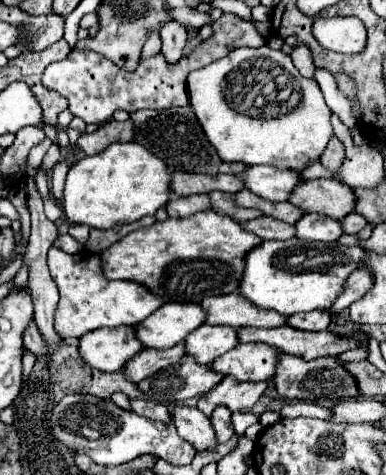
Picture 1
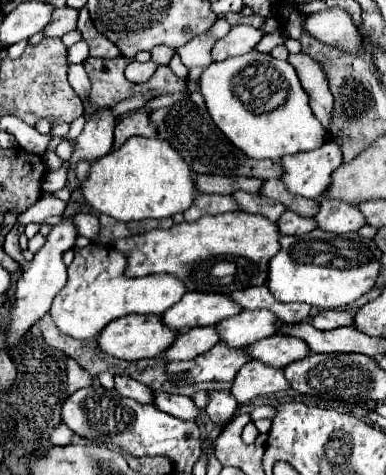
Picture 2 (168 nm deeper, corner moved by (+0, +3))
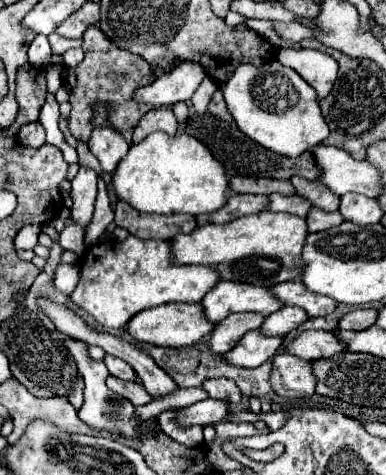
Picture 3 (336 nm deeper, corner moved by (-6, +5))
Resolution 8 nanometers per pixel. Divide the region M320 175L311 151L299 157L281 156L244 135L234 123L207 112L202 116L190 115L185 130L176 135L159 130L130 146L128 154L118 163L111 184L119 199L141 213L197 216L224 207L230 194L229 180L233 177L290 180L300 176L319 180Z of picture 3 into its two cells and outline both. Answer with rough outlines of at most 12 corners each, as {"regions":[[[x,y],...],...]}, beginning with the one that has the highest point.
{"regions":[[[190,115],[184,131],[230,179],[319,180],[311,151],[281,156],[234,123]],[[159,130],[111,184],[141,213],[224,207],[224,165],[197,137]]]}

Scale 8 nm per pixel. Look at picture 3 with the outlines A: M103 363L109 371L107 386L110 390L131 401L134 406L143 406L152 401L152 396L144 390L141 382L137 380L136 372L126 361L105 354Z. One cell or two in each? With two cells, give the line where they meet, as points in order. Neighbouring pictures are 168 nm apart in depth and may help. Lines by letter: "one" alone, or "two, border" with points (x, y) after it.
A: two, border (109, 375), (112, 374), (124, 380), (137, 381)

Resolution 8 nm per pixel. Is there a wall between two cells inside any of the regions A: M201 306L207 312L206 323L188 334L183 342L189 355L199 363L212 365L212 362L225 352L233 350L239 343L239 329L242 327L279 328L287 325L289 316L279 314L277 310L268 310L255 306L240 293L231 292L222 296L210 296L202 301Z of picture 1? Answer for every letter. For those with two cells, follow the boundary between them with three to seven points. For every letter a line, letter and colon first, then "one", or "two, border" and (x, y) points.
A: two, border (206, 323), (231, 325), (238, 329)

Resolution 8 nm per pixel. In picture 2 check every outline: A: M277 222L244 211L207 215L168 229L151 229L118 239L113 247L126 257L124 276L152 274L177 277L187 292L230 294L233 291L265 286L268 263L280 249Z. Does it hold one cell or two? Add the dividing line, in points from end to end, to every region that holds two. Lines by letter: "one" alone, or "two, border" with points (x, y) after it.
A: one

